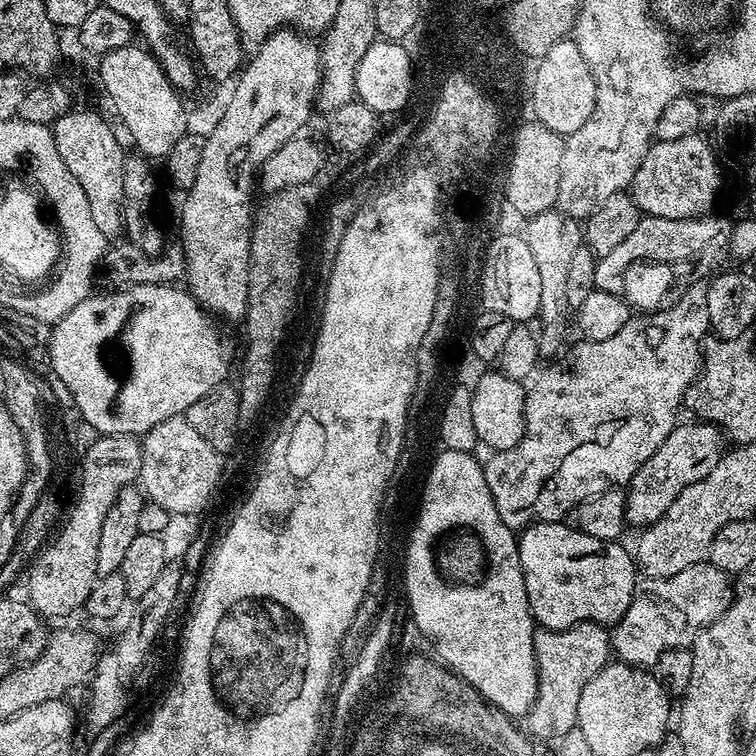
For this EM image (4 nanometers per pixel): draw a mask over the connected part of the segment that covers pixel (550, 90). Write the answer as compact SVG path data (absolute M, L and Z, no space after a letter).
M568 38L559 47L549 52L540 70L539 84L536 86L536 106L544 118L542 126L554 130L567 138L574 134L594 114L596 105L596 82L582 50L578 50L575 39Z

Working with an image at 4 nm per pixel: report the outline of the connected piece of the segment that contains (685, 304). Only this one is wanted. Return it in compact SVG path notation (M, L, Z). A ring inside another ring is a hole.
M692 282L682 294L680 301L670 310L649 311L637 315L606 342L581 339L567 349L566 354L552 364L544 373L539 373L540 381L527 389L524 397L524 437L505 452L492 452L489 460L483 461L486 486L494 498L494 506L501 518L510 518L518 510L524 510L534 498L546 490L548 482L554 478L554 466L558 460L578 444L578 430L604 430L604 442L610 444L608 458L616 460L614 470L606 476L616 478L612 488L627 485L636 471L666 442L678 423L676 415L682 412L684 396L689 386L696 383L702 371L702 345L709 335L708 311L706 310L707 283Z

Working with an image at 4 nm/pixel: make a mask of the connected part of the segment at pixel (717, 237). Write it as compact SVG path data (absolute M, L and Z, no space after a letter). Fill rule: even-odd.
M710 214L706 217L696 217L694 219L666 219L657 216L641 217L638 226L631 235L619 246L597 259L595 268L595 286L597 291L621 293L623 278L628 268L636 262L656 262L657 264L682 264L682 256L688 259L693 252L700 252L706 248L716 248L716 246L731 247L733 221L729 221L724 216Z

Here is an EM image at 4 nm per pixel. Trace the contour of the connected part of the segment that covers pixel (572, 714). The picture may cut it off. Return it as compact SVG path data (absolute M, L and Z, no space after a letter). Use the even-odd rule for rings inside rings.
M576 624L560 632L537 627L532 638L536 655L536 700L526 714L526 728L543 736L564 736L576 727L578 702L582 699L582 690L586 690L586 682L610 663L613 655L610 632L603 624Z

